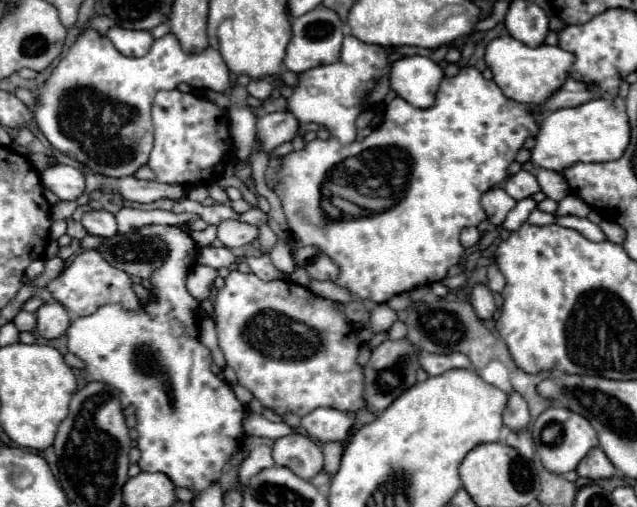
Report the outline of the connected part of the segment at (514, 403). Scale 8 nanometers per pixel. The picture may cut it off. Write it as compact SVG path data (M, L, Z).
M511 392L507 410L503 414L503 424L509 426L513 432L523 432L523 430L527 430L529 422L531 422L531 418L529 418L527 402L517 392Z

